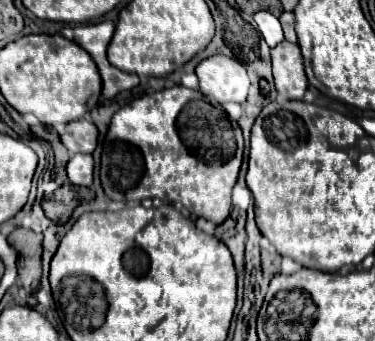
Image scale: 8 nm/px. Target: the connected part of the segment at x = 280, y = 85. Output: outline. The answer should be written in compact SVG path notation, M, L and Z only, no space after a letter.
M280 42L272 48L272 74L276 82L276 90L282 98L300 100L308 88L308 80L304 74L304 62L298 44Z

